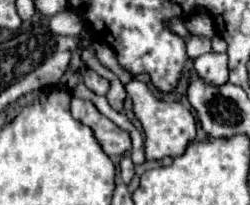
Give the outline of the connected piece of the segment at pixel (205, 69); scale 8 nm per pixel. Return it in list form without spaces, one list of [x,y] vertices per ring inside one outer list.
[[[208,52],[194,60],[194,68],[198,76],[202,76],[210,84],[228,82],[228,54],[226,52]]]

